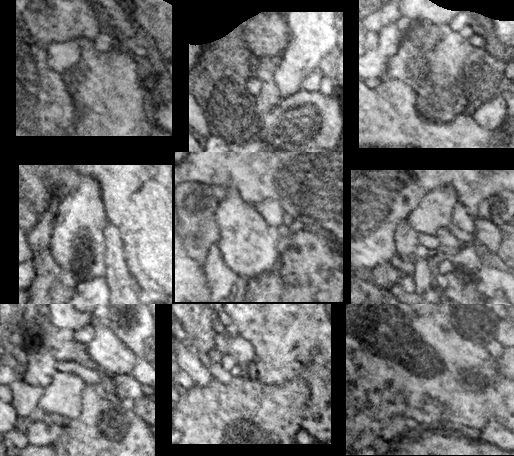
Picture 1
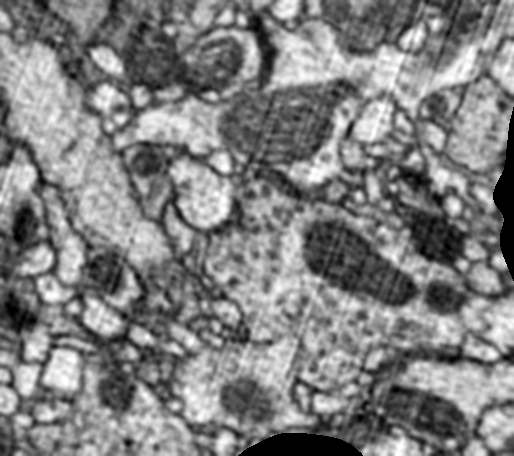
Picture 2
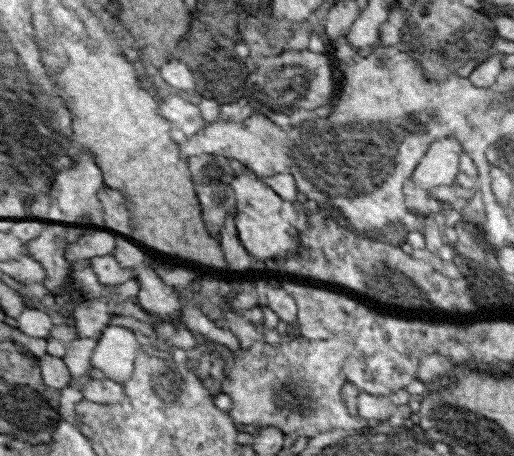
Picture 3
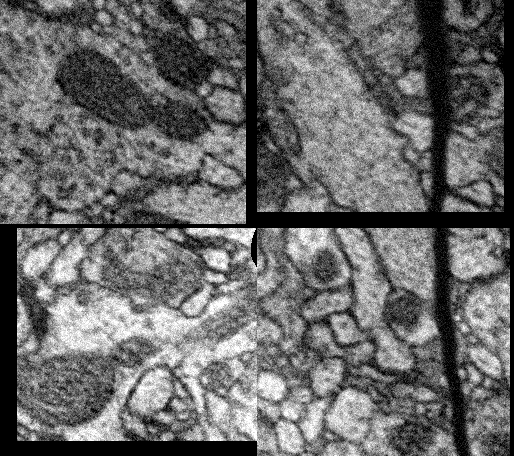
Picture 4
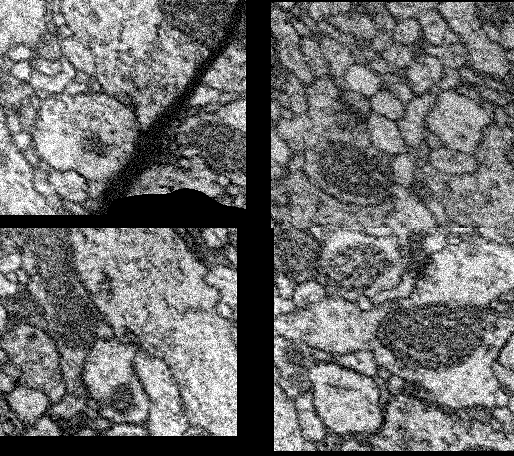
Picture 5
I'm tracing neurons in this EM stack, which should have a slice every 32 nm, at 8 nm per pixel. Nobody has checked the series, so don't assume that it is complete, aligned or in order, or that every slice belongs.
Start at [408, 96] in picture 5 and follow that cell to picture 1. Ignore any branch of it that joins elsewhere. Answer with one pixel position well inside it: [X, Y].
[3, 375]

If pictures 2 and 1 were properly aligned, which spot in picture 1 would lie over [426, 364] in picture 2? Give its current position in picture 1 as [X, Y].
[445, 442]

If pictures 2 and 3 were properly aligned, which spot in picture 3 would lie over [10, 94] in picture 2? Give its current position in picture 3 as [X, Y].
[79, 102]

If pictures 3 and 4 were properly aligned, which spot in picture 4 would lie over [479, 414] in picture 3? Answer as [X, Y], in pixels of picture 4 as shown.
[171, 218]

